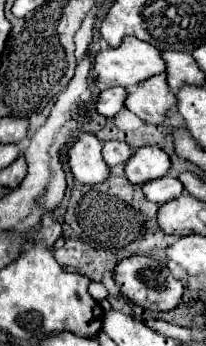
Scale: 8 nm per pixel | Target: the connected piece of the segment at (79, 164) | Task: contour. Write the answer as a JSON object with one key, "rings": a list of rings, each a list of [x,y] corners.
{"rings":[[[82,135],[70,147],[68,163],[76,181],[86,185],[104,183],[110,175],[110,167],[102,159],[102,143],[94,135]]]}

